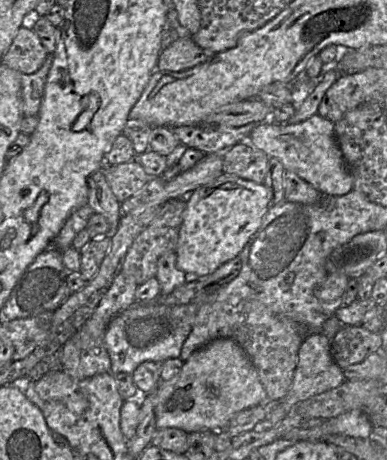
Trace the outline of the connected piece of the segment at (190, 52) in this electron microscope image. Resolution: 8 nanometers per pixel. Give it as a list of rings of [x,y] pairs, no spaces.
[[[181,34],[161,51],[156,68],[160,72],[181,72],[208,61],[214,54],[196,45],[191,36]]]

